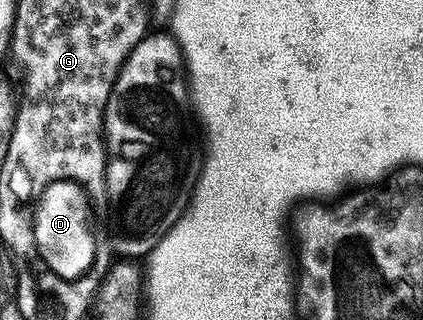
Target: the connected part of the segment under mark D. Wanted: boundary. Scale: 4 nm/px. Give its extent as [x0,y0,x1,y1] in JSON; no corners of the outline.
[34,181,97,280]

